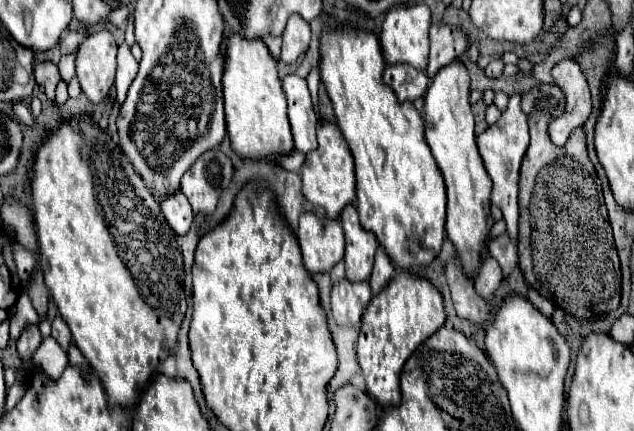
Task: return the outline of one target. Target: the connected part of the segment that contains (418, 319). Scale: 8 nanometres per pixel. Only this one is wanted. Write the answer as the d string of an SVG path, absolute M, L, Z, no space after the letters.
M401 274L393 278L387 288L371 298L363 320L357 342L357 360L367 384L367 394L381 406L399 404L399 374L413 350L435 334L445 322L443 298L439 290L425 278Z

